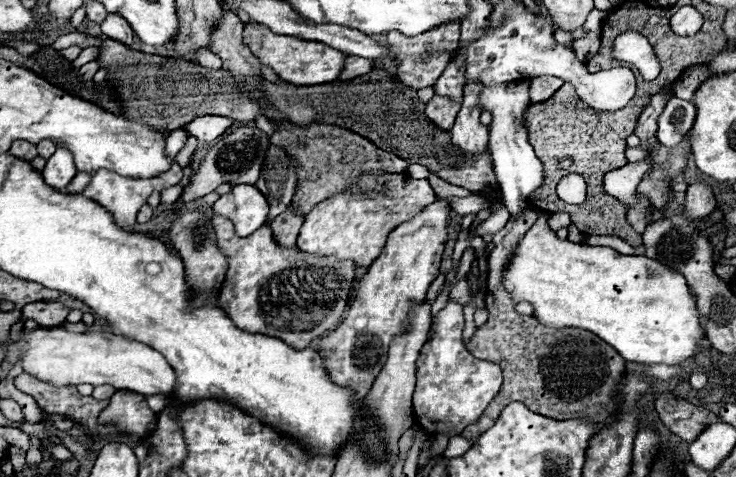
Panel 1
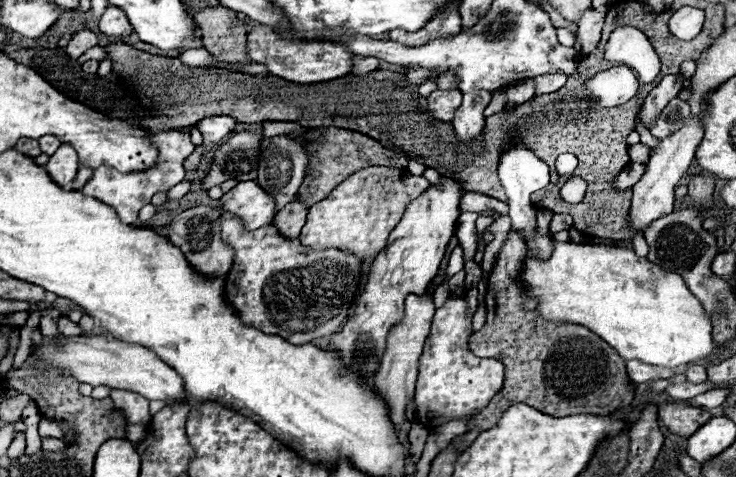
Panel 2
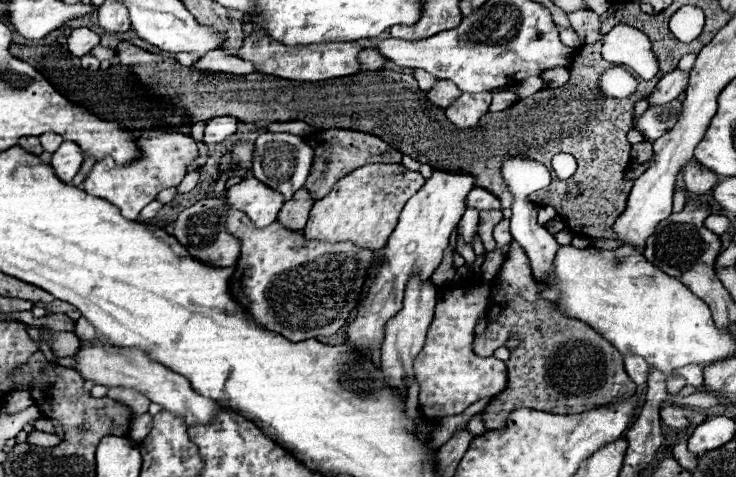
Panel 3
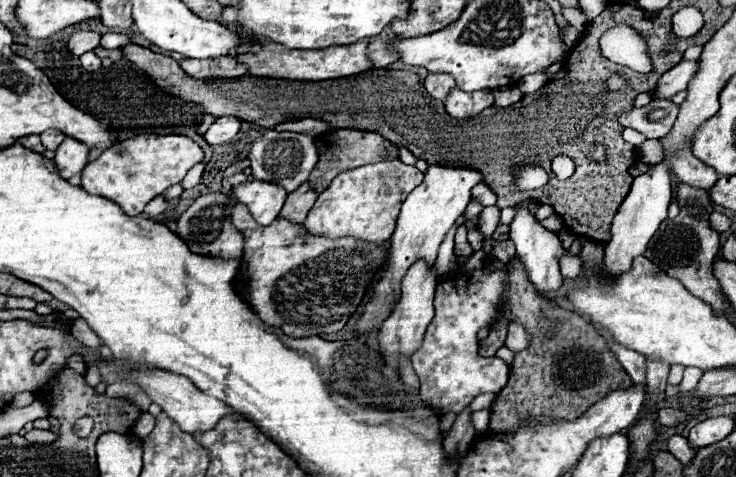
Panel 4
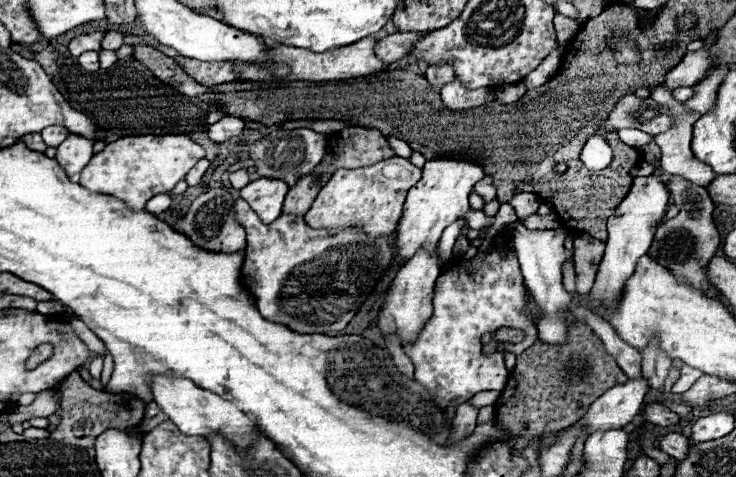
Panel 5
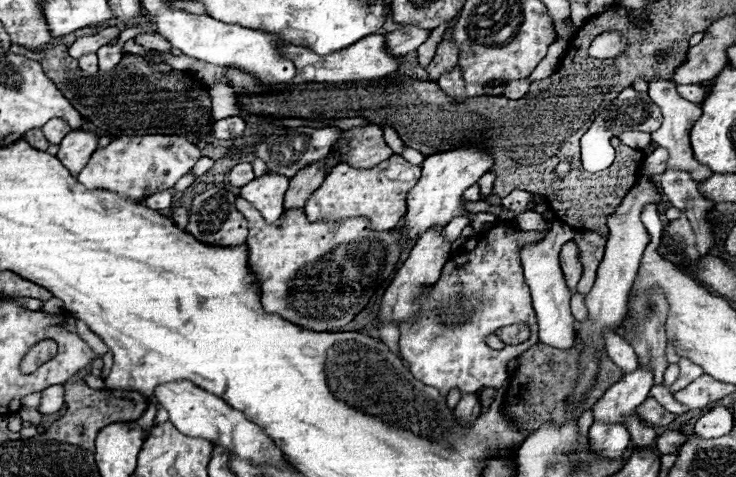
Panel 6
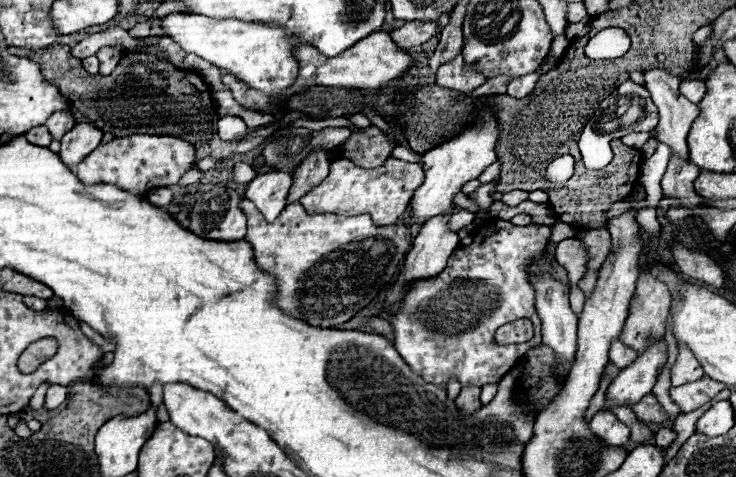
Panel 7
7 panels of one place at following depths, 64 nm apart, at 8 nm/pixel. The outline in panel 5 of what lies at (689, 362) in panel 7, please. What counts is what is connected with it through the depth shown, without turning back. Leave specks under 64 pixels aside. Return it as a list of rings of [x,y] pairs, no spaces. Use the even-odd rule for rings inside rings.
[[[682,366],[682,374],[680,374],[680,380],[672,386],[672,392],[674,394],[682,394],[682,392],[686,392],[698,378],[702,376],[702,372],[698,370],[698,368],[692,368],[692,366]]]

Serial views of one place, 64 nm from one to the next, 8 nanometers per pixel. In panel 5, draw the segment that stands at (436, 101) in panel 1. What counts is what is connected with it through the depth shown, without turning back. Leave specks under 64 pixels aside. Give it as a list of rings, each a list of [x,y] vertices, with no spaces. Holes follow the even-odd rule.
[[[440,62],[436,66],[428,66],[426,70],[426,80],[434,86],[434,90],[440,90],[442,82],[450,82],[450,78],[454,78],[454,68],[450,62]]]

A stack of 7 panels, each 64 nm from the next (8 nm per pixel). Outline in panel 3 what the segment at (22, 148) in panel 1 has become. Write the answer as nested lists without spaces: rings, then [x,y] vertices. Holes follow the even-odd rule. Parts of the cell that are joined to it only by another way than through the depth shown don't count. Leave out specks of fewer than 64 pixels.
[[[30,136],[30,138],[20,138],[18,146],[22,146],[24,150],[28,150],[28,152],[32,152],[32,154],[42,154],[42,152],[44,152],[44,150],[42,150],[42,146],[40,146],[40,140],[38,140],[36,136]]]

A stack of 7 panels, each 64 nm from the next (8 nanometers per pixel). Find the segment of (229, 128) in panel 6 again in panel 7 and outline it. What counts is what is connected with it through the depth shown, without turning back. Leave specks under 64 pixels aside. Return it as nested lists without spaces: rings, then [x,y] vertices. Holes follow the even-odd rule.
[[[224,116],[218,120],[218,136],[226,142],[242,140],[248,134],[248,126],[240,116]]]

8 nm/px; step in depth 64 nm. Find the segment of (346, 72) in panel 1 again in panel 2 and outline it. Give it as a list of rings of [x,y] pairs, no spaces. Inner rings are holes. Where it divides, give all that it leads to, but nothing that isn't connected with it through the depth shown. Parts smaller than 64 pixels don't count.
[[[354,56],[354,68],[350,74],[368,74],[368,72],[374,72],[378,70],[378,64],[380,60],[378,58],[370,58],[370,56]]]

